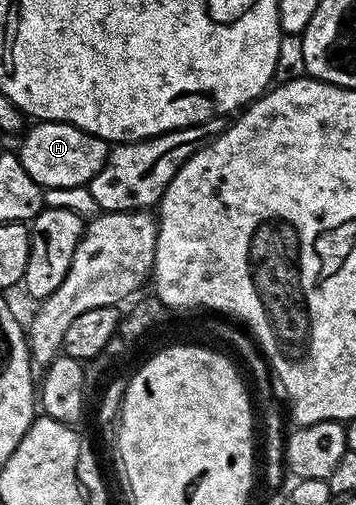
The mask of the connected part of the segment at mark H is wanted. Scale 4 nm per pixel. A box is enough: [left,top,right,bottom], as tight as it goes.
[18,120,109,190]

